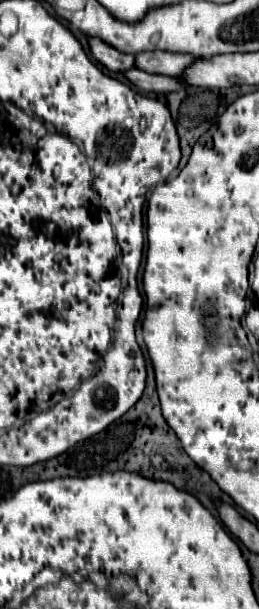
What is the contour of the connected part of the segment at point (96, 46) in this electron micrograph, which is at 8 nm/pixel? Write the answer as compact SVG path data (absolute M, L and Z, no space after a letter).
M88 37L88 43L90 43L90 49L94 49L94 59L100 65L104 65L106 69L118 73L118 71L134 67L134 55L122 53L122 51L110 47L108 43L104 43L104 41L96 39L96 37Z

